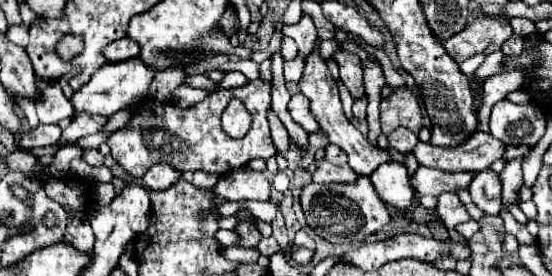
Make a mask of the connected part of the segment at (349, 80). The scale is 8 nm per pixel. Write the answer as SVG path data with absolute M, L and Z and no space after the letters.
M339 49L333 59L339 63L339 71L341 71L341 81L347 85L351 97L355 101L365 97L365 89L363 89L363 71L361 71L361 61L355 53L343 51Z

